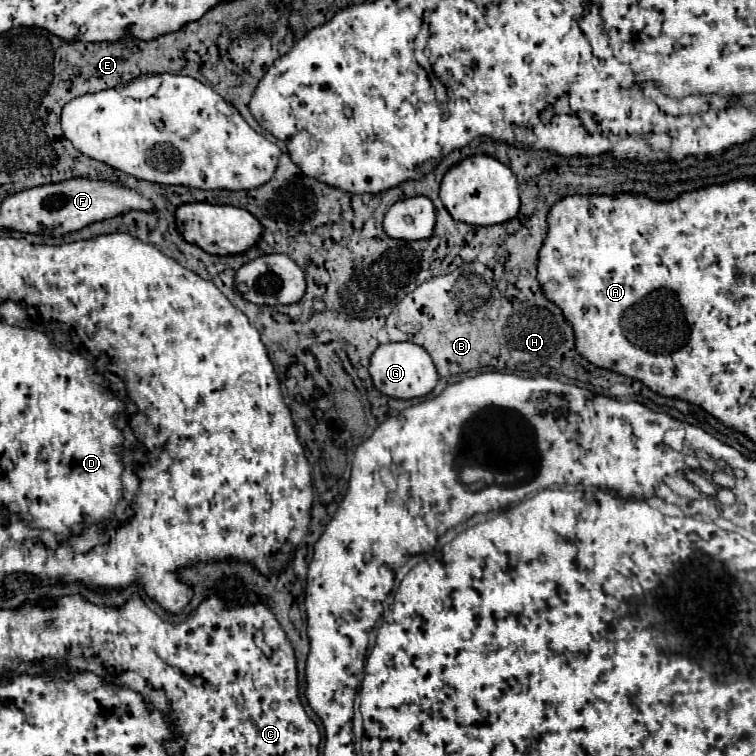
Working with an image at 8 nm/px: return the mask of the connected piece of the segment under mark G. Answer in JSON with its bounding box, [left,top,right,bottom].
[370,343,438,399]

